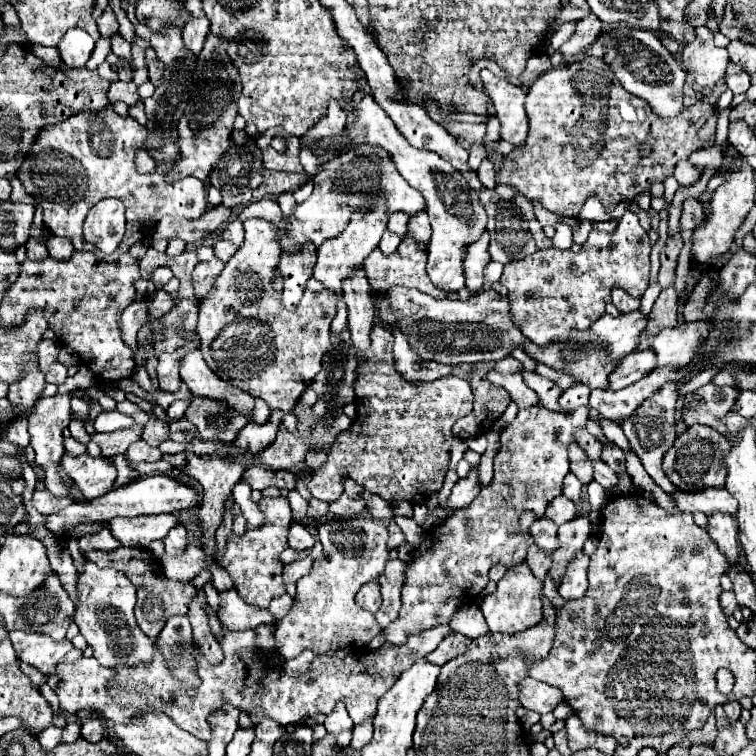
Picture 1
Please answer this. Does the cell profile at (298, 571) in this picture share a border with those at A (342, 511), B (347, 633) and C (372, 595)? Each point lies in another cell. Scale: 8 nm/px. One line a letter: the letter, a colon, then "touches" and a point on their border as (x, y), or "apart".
A: apart
B: touches (302, 577)
C: apart

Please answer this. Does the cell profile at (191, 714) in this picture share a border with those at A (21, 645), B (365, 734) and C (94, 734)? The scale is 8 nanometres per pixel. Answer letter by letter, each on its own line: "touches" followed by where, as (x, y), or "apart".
A: touches (56, 668)
B: touches (364, 721)
C: touches (100, 717)

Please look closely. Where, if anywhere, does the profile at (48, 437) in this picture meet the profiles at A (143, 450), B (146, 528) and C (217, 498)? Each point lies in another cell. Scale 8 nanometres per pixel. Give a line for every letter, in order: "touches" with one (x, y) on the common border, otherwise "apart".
A: apart
B: apart
C: apart

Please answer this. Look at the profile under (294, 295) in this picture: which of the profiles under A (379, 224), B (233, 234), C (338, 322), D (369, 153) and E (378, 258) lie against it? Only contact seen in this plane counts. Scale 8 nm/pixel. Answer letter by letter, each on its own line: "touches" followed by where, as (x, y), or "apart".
A: touches (315, 261)
B: apart
C: apart
D: touches (301, 247)
E: apart

